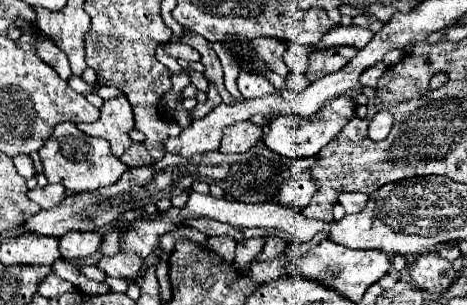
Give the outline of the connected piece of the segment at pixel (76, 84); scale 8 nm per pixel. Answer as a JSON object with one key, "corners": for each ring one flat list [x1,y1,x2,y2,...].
{"corners":[[72,77,70,81,68,81,68,85,74,89,74,91,78,91,78,93,82,93,82,95,88,95,88,93,94,93,96,89,98,89,98,83,94,83,94,85,90,85,90,83,86,83,82,77]]}

